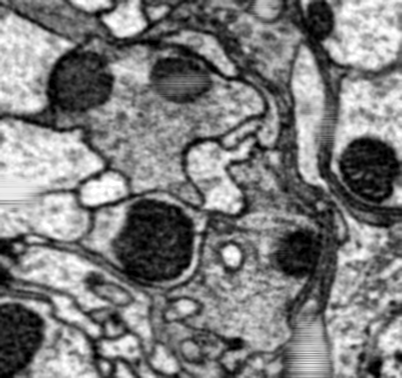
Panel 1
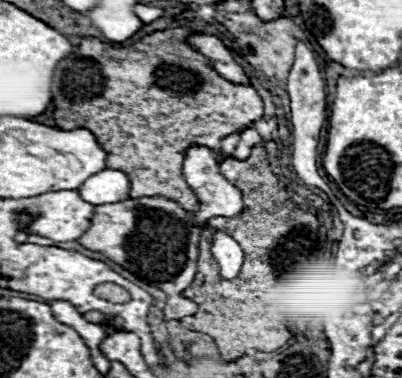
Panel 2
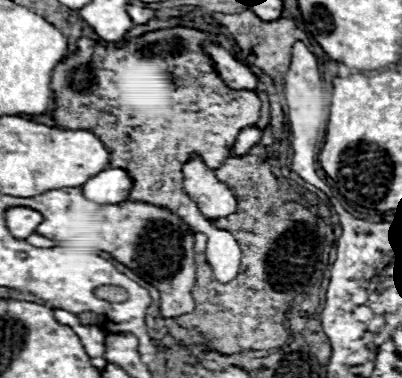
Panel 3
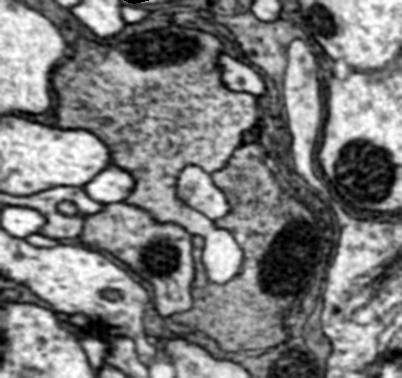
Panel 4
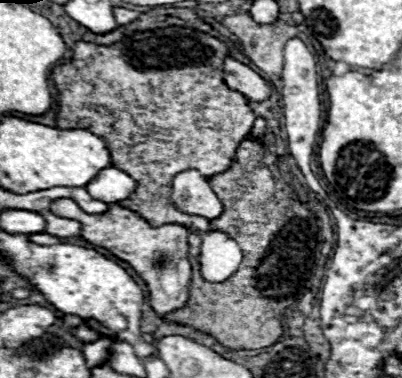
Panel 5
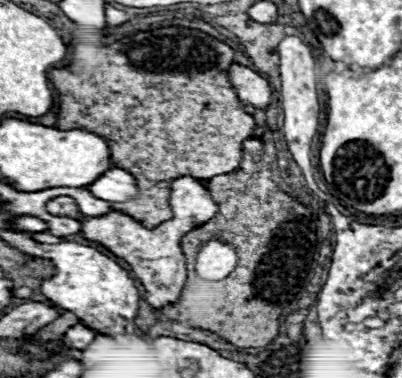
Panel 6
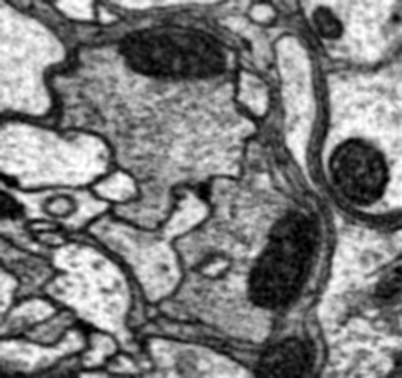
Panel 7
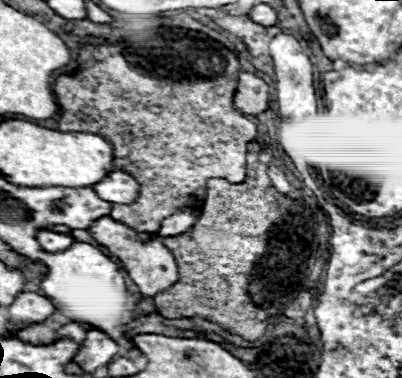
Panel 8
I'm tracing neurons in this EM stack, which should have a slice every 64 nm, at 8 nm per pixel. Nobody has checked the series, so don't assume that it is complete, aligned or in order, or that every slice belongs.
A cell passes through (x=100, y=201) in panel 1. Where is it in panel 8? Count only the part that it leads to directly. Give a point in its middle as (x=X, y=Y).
(x=119, y=188)

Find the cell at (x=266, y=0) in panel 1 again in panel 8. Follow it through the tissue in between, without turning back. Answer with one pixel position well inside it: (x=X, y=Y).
(x=264, y=14)

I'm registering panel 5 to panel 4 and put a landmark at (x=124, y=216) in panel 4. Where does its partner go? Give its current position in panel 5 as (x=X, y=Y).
(x=124, y=216)

